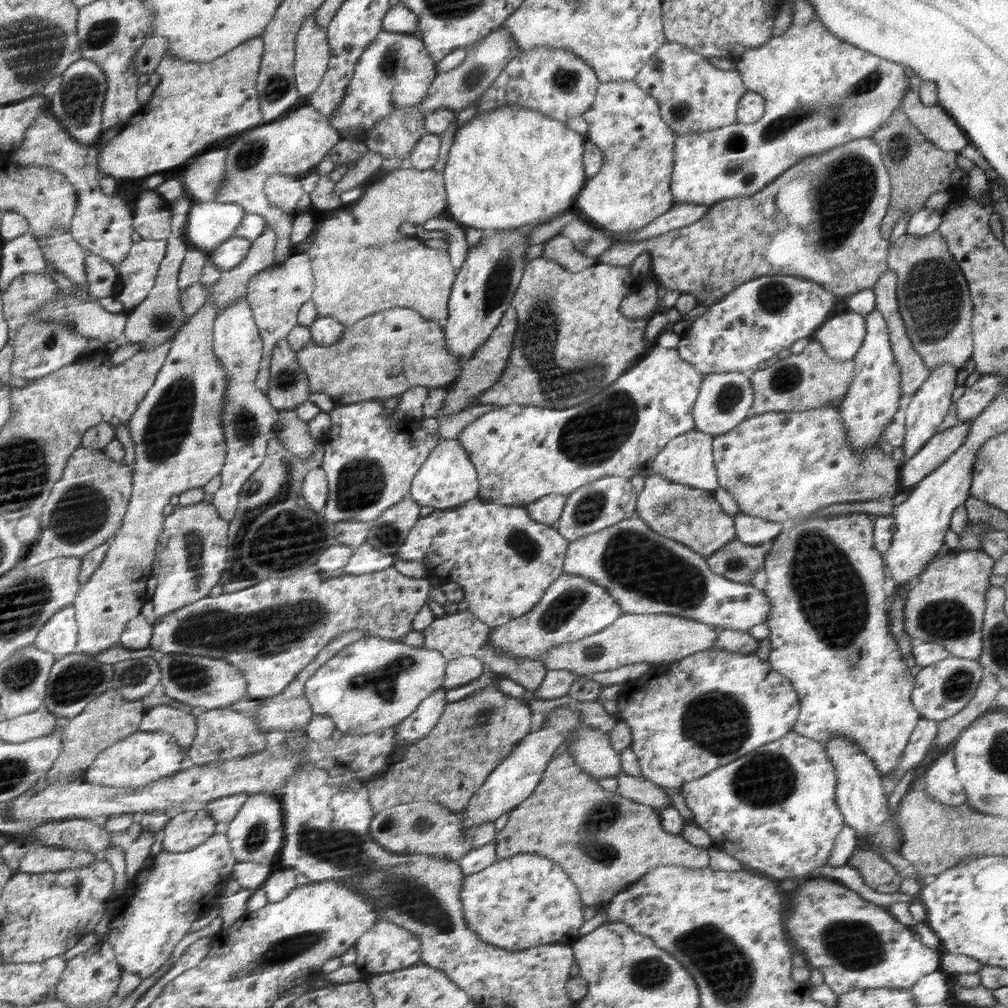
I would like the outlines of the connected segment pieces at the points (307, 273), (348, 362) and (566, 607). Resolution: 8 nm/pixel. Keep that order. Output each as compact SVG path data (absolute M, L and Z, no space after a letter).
M296 252L284 262L272 264L248 284L248 304L254 313L255 323L263 337L263 356L260 363L260 378L256 379L256 388L265 394L268 392L268 380L271 376L271 356L276 343L286 339L290 330L297 325L298 309L312 298L316 282L307 253Z
M410 307L386 309L352 325L346 325L340 341L334 345L308 342L308 346L298 352L296 360L308 376L311 392L328 394L334 407L372 399L388 399L402 395L408 388L416 386L448 388L458 379L462 364L458 355L450 353L450 349L447 348L446 332L438 321L424 319L416 309Z
M563 573L547 589L547 592L544 592L540 603L528 612L528 615L492 628L487 644L502 647L504 653L508 649L514 655L543 661L544 653L550 647L595 635L606 627L610 627L623 613L619 601L604 585L594 583L592 579L578 574Z

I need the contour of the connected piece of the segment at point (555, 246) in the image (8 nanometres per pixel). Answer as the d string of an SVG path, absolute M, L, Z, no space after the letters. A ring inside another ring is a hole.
M562 234L556 235L543 243L540 257L554 259L558 261L564 269L568 269L568 271L572 271L572 273L598 265L596 257L578 251L574 241L570 240L570 237L565 237Z

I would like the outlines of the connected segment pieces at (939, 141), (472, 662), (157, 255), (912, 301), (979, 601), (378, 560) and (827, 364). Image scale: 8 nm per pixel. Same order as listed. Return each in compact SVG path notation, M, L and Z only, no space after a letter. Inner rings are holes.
M916 89L908 90L900 110L924 136L946 152L959 152L968 146L969 138L957 122L938 104L924 106Z
M476 655L463 656L447 663L447 670L443 680L444 690L472 683L480 679L487 670L486 664Z
M142 238L119 267L119 289L114 297L124 304L125 313L135 310L151 295L159 280L160 266L168 256L168 242Z
M932 232L924 236L909 236L904 234L889 243L887 248L887 269L896 272L898 277L898 289L896 299L900 303L900 315L904 319L904 327L907 328L908 337L912 341L914 352L922 355L922 361L926 363L928 372L950 363L954 367L962 368L962 365L971 359L973 354L972 338L972 299L962 269L954 260L953 254L948 250L948 243L940 232Z
M982 550L949 552L928 566L904 600L900 616L904 617L904 631L917 642L936 643L950 651L950 655L978 660L982 654L982 624L986 608L986 592L990 577L995 574L995 560Z
M362 543L355 548L343 574L358 575L372 573L394 567L393 555L384 554L370 543Z
M811 340L800 354L778 359L775 364L750 373L752 383L752 408L748 417L767 412L802 412L820 406L838 406L844 402L846 391L854 379L854 360L838 362L828 358L820 342Z

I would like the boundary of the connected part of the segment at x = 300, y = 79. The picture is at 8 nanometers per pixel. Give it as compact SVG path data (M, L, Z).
M316 13L303 21L295 46L295 80L298 92L308 98L323 83L332 56L327 28L317 26Z

